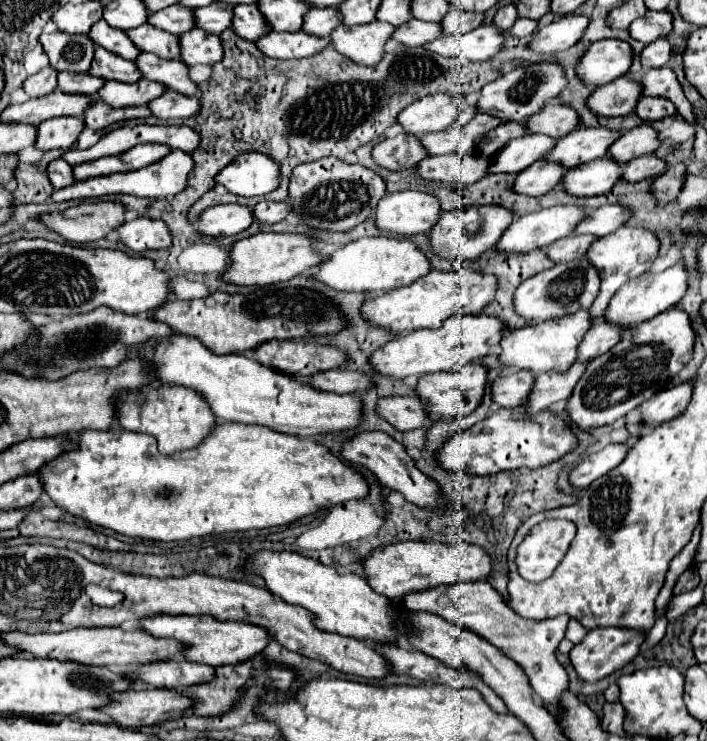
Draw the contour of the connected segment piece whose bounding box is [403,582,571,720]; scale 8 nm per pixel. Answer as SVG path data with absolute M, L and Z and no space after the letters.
M457 582L453 586L435 586L435 588L419 590L415 594L409 592L403 596L403 606L407 610L427 610L427 612L437 614L449 622L455 622L471 632L477 632L479 636L483 636L487 642L491 642L499 650L501 650L501 632L503 632L505 640L507 640L509 654L511 654L509 658L515 660L523 668L535 694L543 700L547 710L553 712L559 720L563 718L561 696L569 688L569 676L567 676L565 668L557 662L555 650L557 650L559 642L565 638L567 622L571 620L569 614L549 618L549 620L539 620L539 622L519 618L507 606L507 602L503 602L499 598L499 592L495 592L489 582Z

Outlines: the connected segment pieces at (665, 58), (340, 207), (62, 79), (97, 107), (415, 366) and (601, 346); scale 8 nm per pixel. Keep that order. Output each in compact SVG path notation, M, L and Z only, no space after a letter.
M659 38L643 48L641 64L643 68L661 68L669 62L669 56L671 56L671 48L667 38Z
M327 156L309 164L293 168L289 178L289 206L293 214L299 214L303 222L317 230L345 232L369 218L371 210L385 196L385 182L373 170L361 164L347 164L339 158Z
M59 74L57 76L57 90L65 94L83 94L93 96L97 94L99 86L103 86L101 78L91 78L91 74Z
M95 100L85 110L85 126L93 130L103 130L115 122L131 120L131 118L145 118L151 116L151 112L145 110L145 106L137 108L111 108L103 100Z
M467 314L467 316L451 316L437 330L415 330L407 336L397 336L391 342L377 348L369 364L375 372L403 380L407 376L417 374L433 374L433 372L455 372L469 362L477 362L489 354L489 350L503 338L503 322L495 316L485 314Z
M603 318L595 320L577 348L577 362L589 362L589 360L609 352L619 342L621 332L623 330L615 330L615 326L607 326L607 322L603 322Z

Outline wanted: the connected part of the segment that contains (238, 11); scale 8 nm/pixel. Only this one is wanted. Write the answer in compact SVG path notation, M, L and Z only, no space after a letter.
M237 4L233 8L233 20L231 20L231 30L245 38L245 40L255 40L259 34L267 34L267 24L263 24L263 16L259 14L259 8L255 4Z

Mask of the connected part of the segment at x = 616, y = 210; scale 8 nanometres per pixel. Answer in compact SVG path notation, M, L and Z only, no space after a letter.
M619 204L601 206L597 210L587 210L585 218L577 224L575 234L593 234L597 238L605 236L605 234L611 234L627 222L629 214L631 212L623 210L623 206L619 206Z

